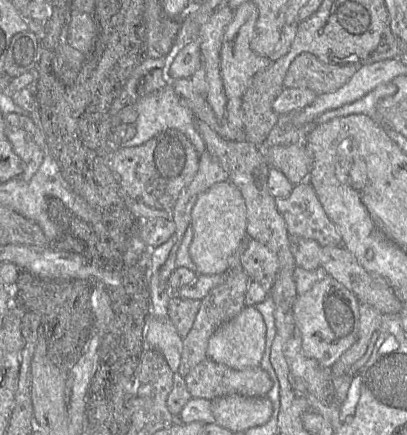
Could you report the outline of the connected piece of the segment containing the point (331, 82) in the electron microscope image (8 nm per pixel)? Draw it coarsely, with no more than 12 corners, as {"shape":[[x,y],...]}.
{"shape":[[311,53],[291,63],[284,86],[317,95],[344,86],[355,65],[329,64]]}

